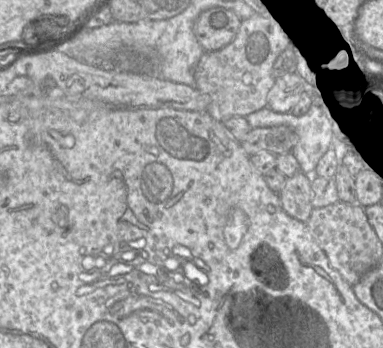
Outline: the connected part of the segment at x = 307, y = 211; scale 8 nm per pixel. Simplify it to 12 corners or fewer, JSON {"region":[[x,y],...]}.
{"region":[[312,175],[287,177],[283,209],[307,222],[313,210]]}

